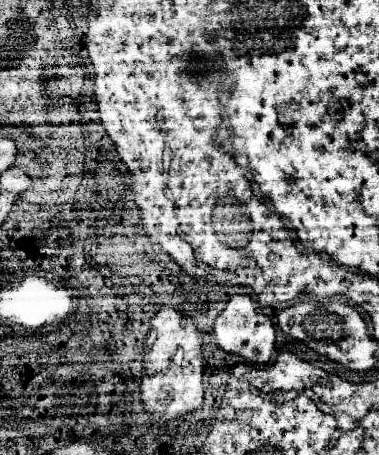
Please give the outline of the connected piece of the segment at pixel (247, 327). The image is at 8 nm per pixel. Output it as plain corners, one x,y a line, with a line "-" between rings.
243,294
231,296
225,310
215,320
213,336
215,336
215,344
223,352
243,356
245,360
249,360
253,364
269,362
269,358
275,350
275,328
273,328
271,318
265,318
263,314
259,314
257,304
251,300
251,296
243,296

